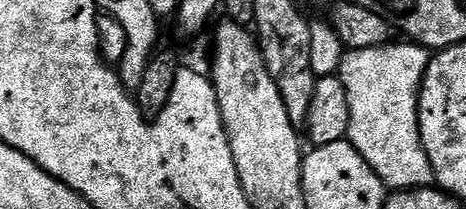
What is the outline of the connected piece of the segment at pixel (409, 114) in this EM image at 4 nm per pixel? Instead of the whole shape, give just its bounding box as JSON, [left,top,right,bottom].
[337,44,433,191]

